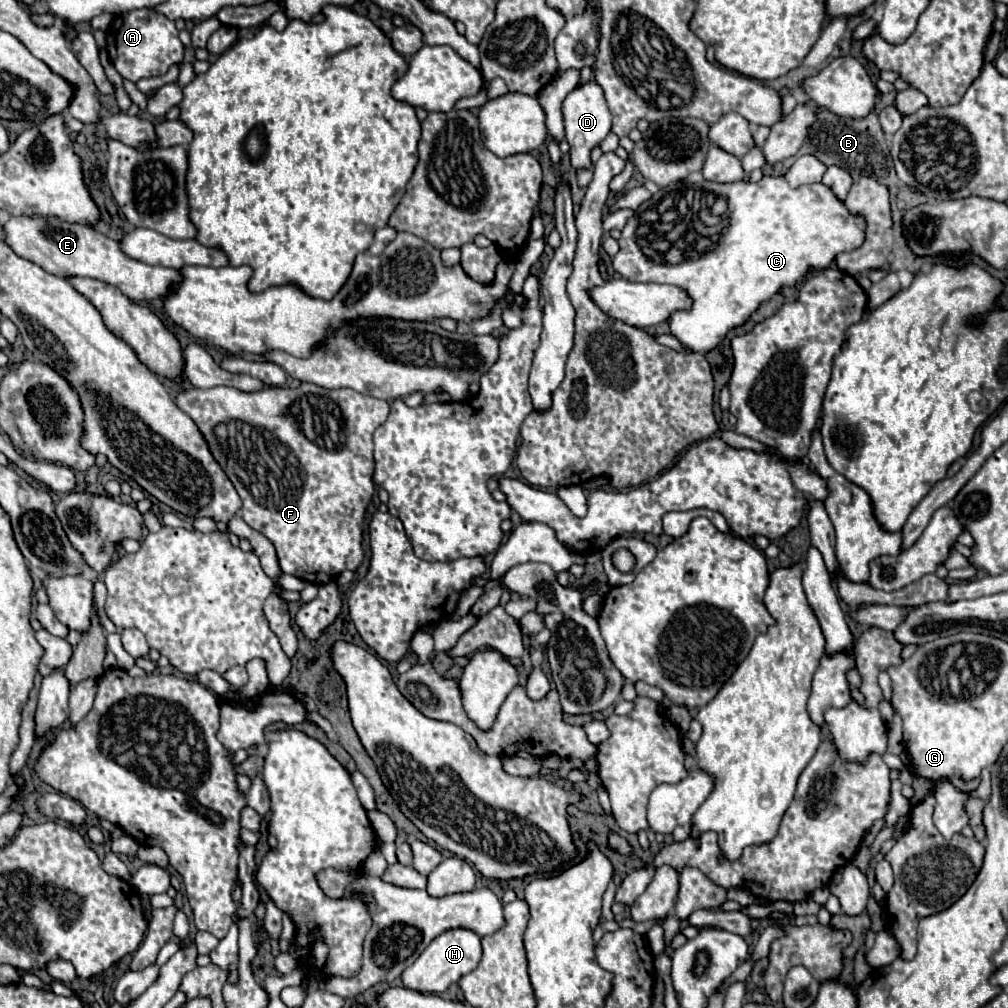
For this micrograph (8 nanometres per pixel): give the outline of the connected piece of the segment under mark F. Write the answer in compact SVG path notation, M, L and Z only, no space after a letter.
M302 382L298 388L264 388L260 392L240 392L236 388L228 388L228 386L218 386L218 388L210 388L210 390L200 390L200 388L192 388L182 392L176 398L176 404L196 422L196 426L200 428L200 432L204 434L212 456L216 458L216 462L222 466L222 470L226 472L226 476L230 478L230 482L234 484L238 496L242 498L242 508L240 508L240 516L242 520L258 530L260 534L264 534L276 548L278 554L278 562L284 574L292 574L300 580L306 580L310 584L316 586L324 586L328 582L332 582L332 578L336 578L338 574L342 574L344 570L356 570L364 558L362 552L362 524L364 524L364 512L368 506L368 500L374 494L374 444L372 444L372 434L374 430L386 422L388 418L388 402L386 400L378 400L372 396L364 396L358 394L350 388L338 388L338 390L328 390L328 388L320 388L316 384L310 382Z

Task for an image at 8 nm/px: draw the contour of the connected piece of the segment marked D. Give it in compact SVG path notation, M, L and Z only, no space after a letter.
M590 80L576 86L562 102L562 114L564 114L564 124L566 124L566 140L570 144L572 166L586 168L590 166L590 150L606 138L612 126L612 116L610 116L610 110L606 108L606 98L602 96L602 88L598 88L598 82Z

